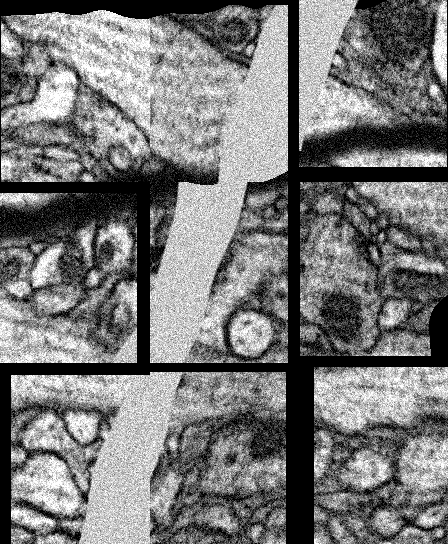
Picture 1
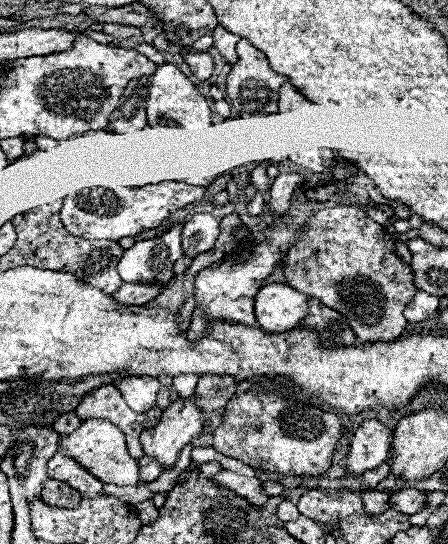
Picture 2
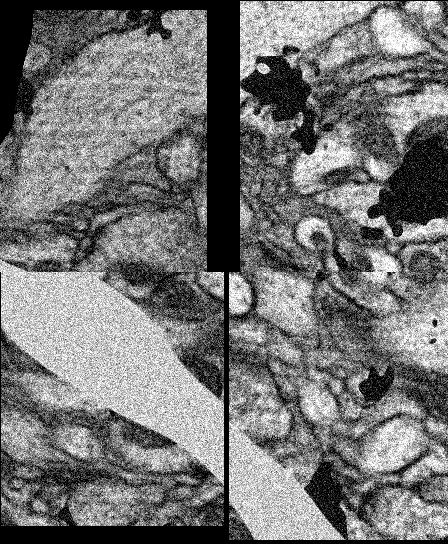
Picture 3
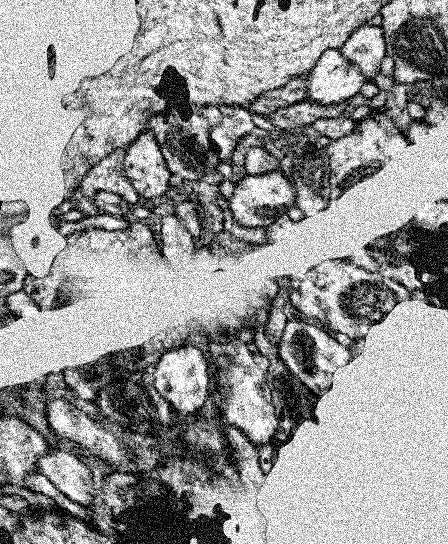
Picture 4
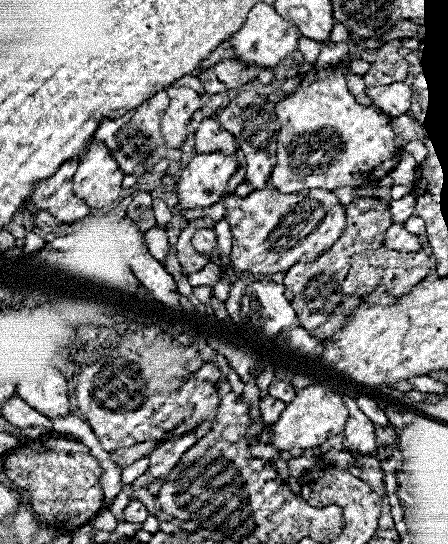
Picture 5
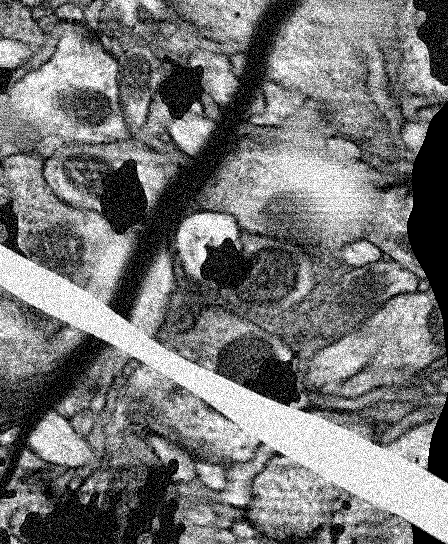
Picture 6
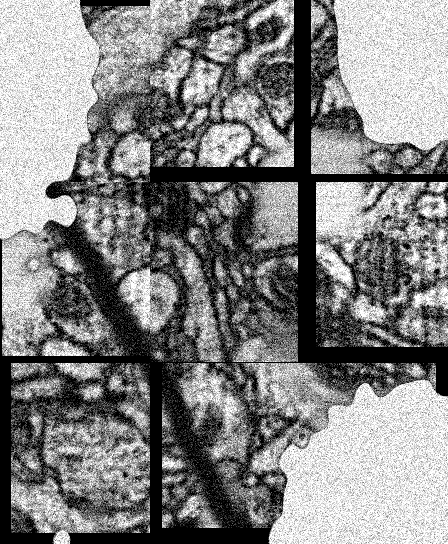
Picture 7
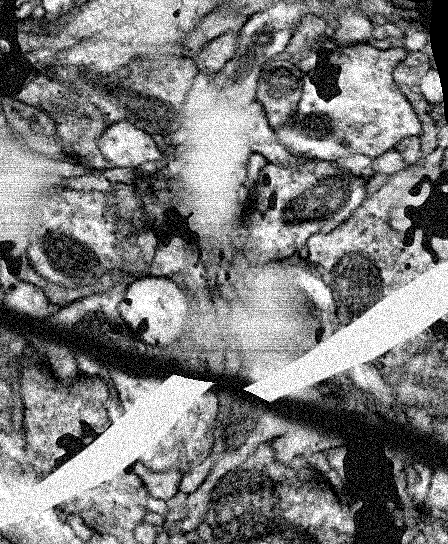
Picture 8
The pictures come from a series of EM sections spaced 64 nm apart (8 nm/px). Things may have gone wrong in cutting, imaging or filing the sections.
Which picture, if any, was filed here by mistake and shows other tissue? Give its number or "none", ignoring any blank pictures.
none

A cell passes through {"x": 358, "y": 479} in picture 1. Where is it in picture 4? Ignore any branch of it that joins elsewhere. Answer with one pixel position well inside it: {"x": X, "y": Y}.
{"x": 66, "y": 472}

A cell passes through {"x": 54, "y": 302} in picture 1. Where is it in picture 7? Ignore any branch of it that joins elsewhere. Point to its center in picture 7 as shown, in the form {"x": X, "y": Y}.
{"x": 363, "y": 310}

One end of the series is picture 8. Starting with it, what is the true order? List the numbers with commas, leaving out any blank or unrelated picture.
8, 7, 6, 5, 4, 3, 2, 1

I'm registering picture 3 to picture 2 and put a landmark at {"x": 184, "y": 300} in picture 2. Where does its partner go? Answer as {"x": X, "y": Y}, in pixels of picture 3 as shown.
{"x": 319, "y": 301}

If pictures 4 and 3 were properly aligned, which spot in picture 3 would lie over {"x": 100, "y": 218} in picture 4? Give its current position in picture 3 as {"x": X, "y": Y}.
{"x": 132, "y": 206}

